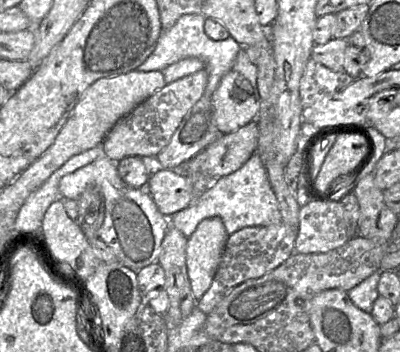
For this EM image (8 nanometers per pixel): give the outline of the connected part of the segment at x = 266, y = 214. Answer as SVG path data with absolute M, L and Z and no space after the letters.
M256 152L237 171L215 180L212 186L187 208L170 217L171 225L189 238L206 218L219 217L228 235L255 226L278 225L282 222L279 203L271 187L265 165Z

